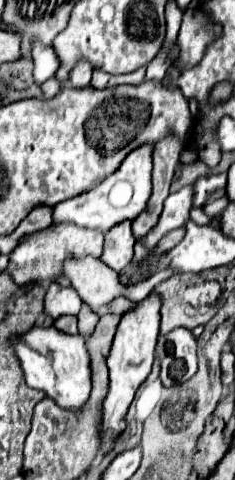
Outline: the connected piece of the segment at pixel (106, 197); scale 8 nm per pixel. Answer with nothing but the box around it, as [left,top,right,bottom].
[53,144,153,232]

